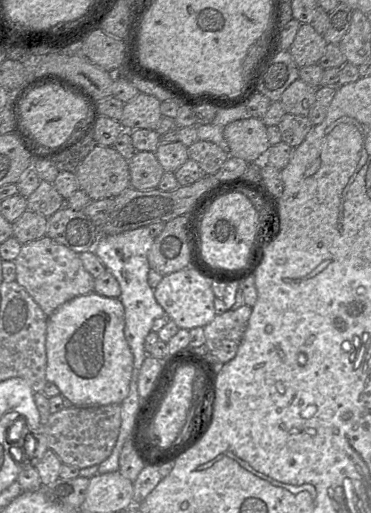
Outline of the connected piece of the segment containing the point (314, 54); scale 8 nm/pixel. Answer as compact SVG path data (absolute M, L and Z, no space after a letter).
M301 24L289 49L298 67L317 64L325 53L327 42L310 24Z

